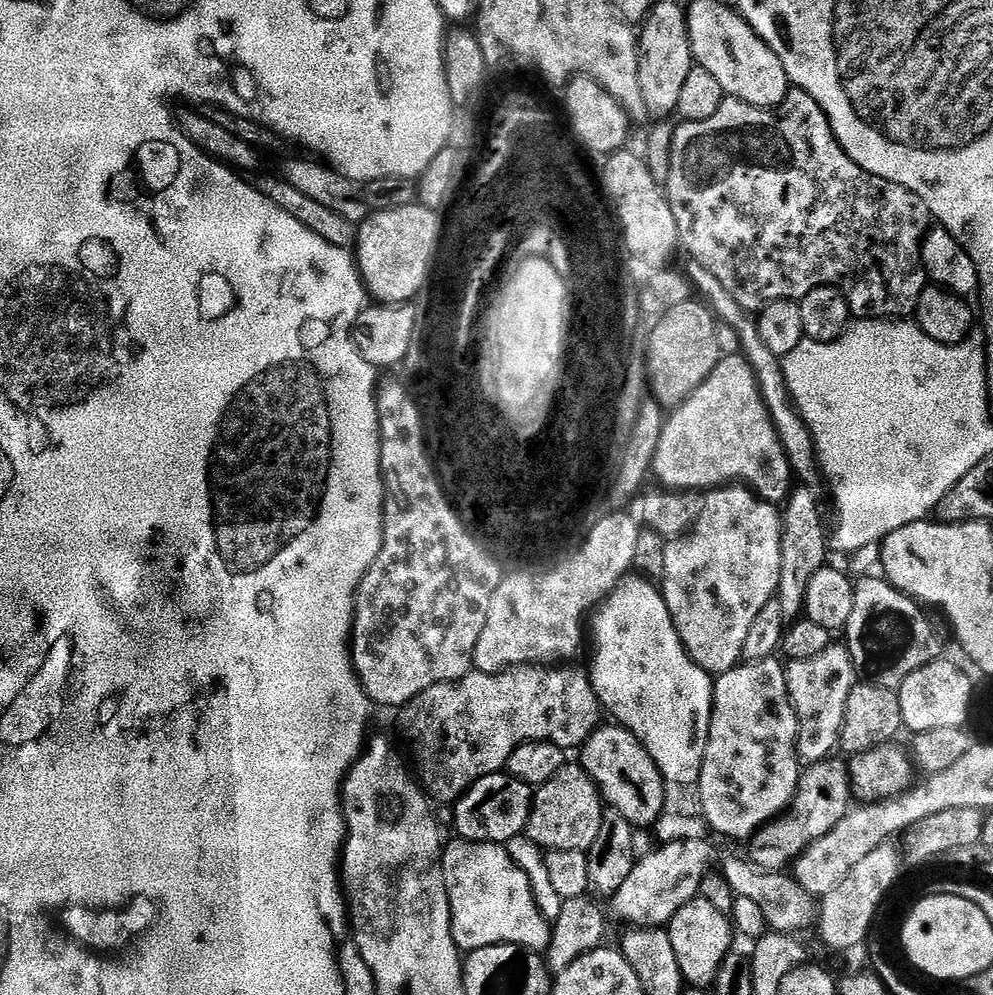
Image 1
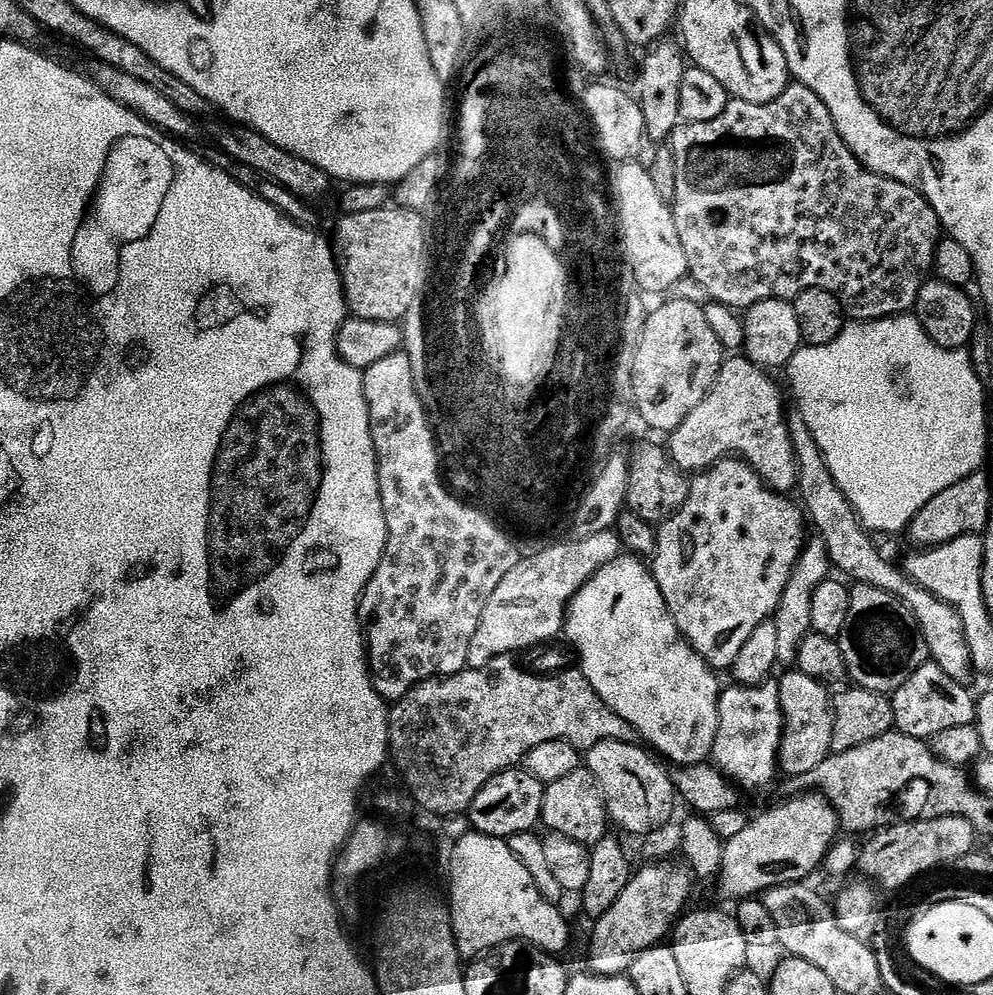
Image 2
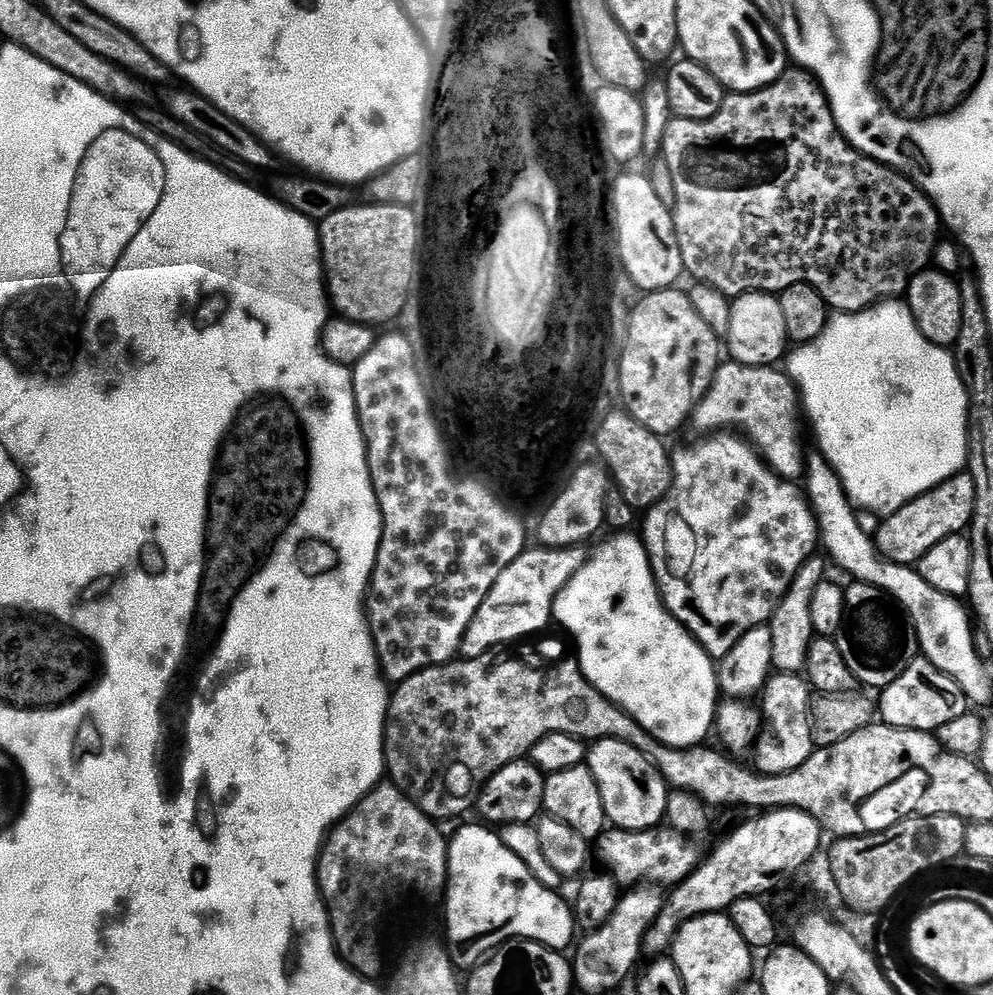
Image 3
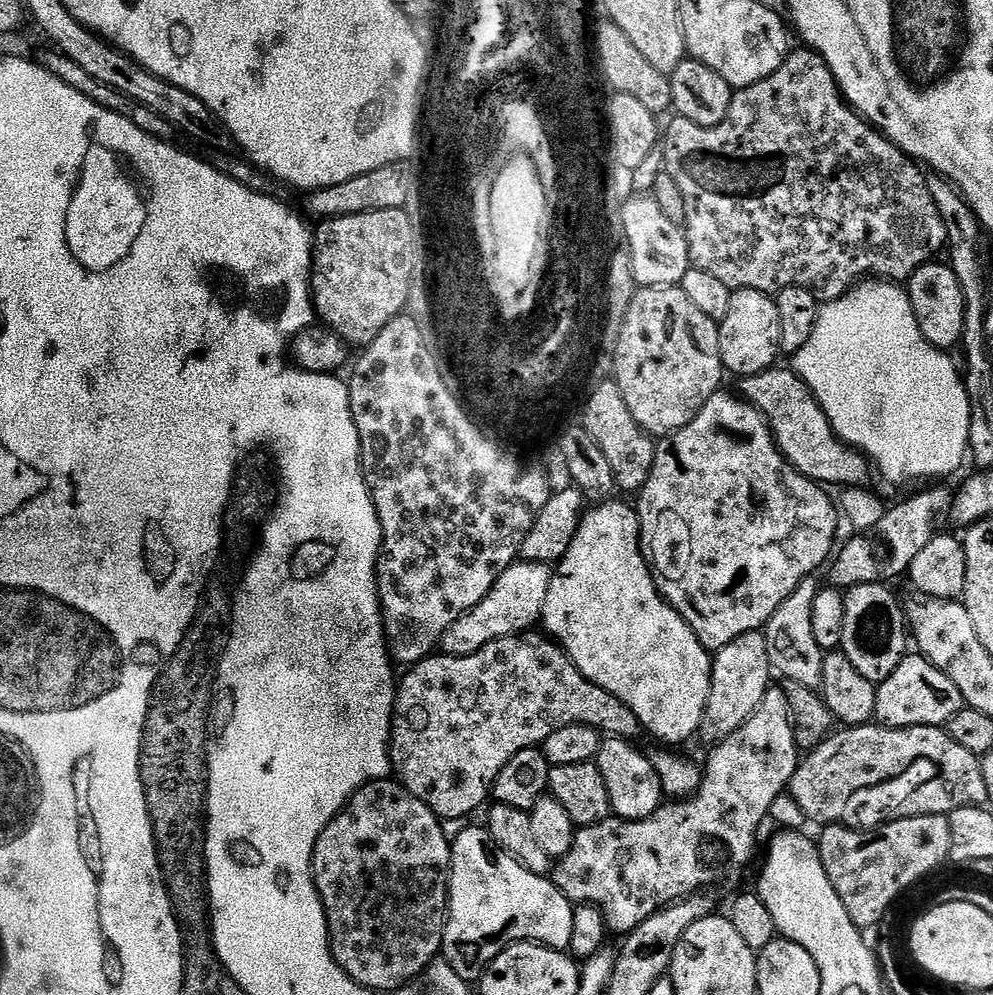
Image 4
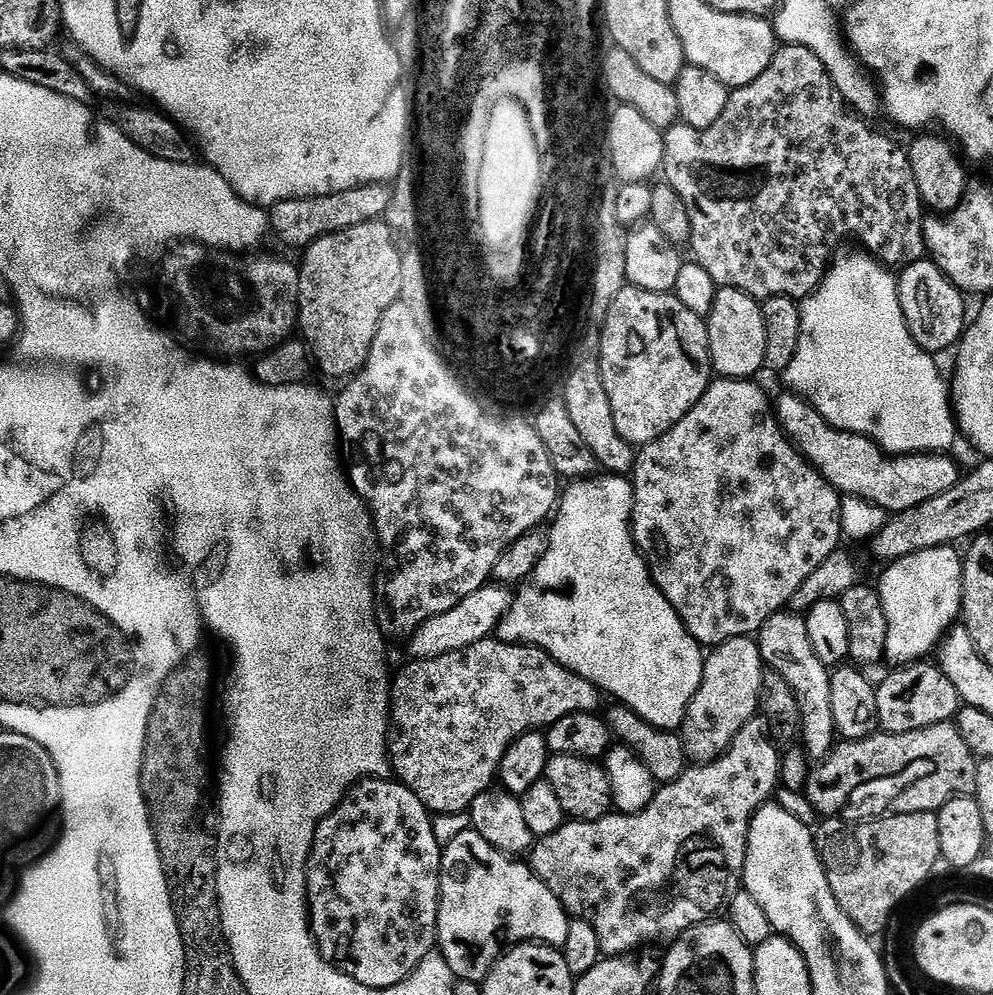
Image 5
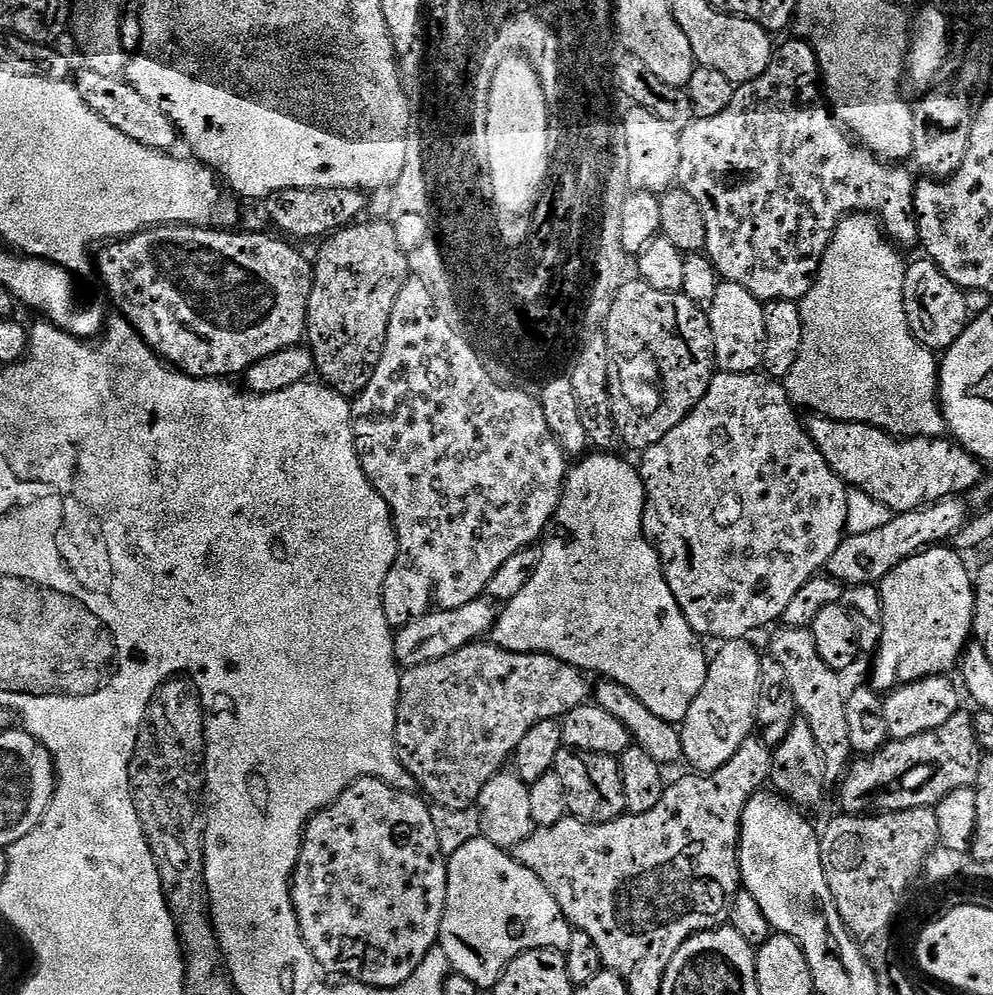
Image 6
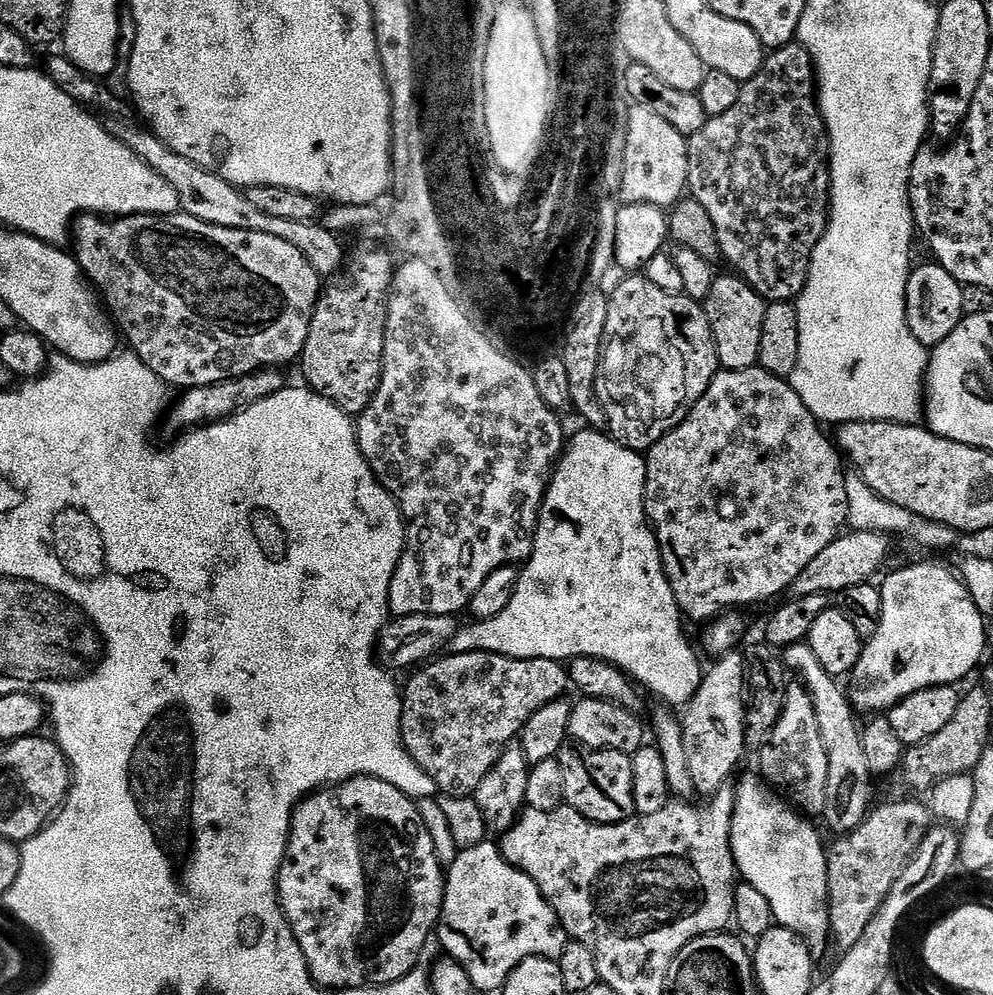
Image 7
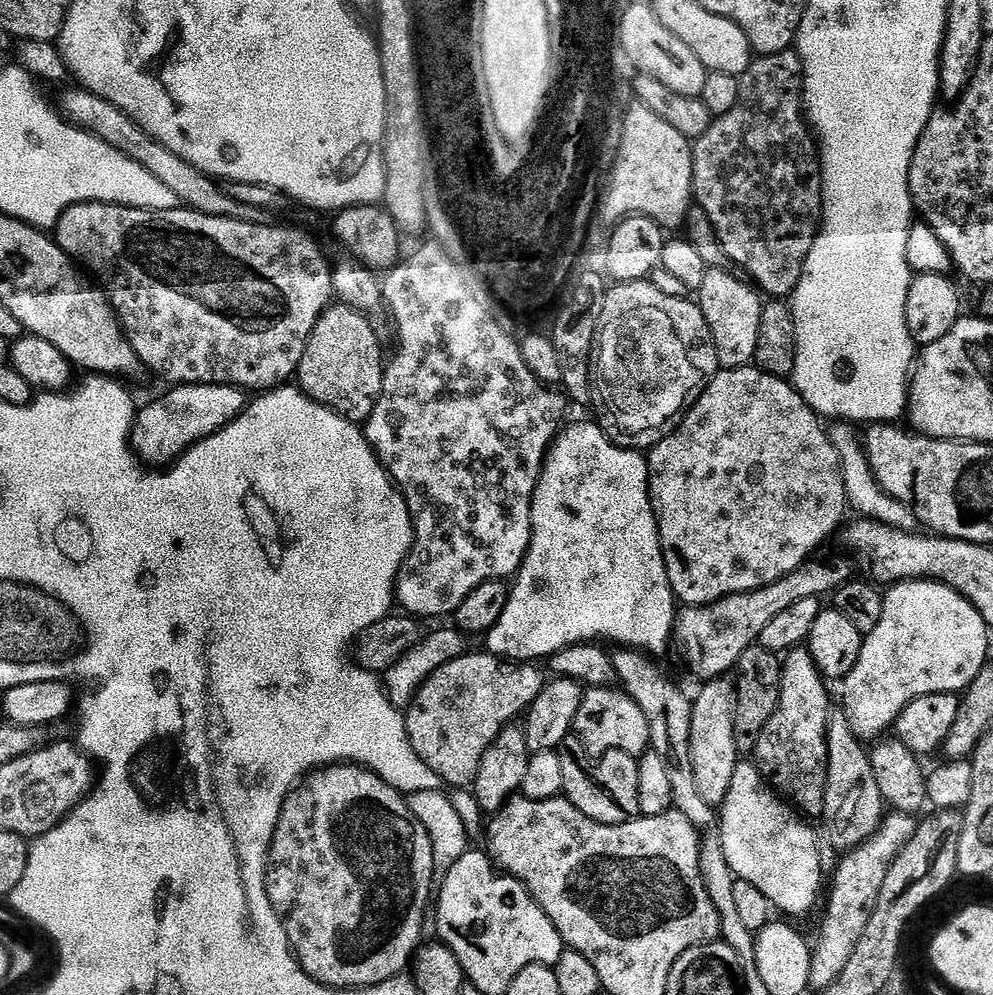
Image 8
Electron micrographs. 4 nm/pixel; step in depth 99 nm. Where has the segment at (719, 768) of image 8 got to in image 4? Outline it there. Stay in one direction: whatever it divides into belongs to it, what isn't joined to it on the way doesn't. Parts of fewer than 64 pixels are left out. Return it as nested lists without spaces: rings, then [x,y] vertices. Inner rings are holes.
[[[763,631],[742,634],[742,638],[734,638],[730,646],[719,649],[712,662],[712,685],[699,735],[711,742],[719,742],[734,734],[734,730],[738,730],[738,726],[745,724],[758,710],[773,683],[772,676],[774,669]]]

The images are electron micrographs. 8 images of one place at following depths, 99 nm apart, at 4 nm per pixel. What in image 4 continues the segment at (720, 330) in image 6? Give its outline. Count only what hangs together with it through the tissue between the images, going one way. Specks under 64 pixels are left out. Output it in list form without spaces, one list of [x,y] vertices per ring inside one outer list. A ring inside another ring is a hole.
[[[745,288],[733,291],[730,298],[730,310],[726,310],[726,318],[719,321],[718,328],[720,328],[720,349],[718,349],[720,362],[731,375],[733,372],[736,378],[765,372],[766,369],[773,367],[779,361],[776,359],[781,359],[780,315],[775,299],[767,292],[746,290]]]

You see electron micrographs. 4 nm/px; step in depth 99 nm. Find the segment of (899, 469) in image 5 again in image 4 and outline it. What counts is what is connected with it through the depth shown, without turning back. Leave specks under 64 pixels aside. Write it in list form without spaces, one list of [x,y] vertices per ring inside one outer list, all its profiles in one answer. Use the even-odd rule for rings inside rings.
[[[773,366],[766,369],[765,372],[743,377],[739,381],[739,395],[748,403],[753,404],[768,419],[768,425],[772,427],[772,437],[776,439],[781,454],[806,478],[815,480],[821,486],[840,484],[841,489],[865,487],[868,484],[868,468],[870,472],[868,457],[863,452],[856,451],[855,448],[849,448],[844,441],[837,440],[836,434],[832,431],[830,422],[822,410],[822,406],[816,401],[816,395],[810,390],[810,386],[806,386],[804,379],[791,367],[780,367]]]

